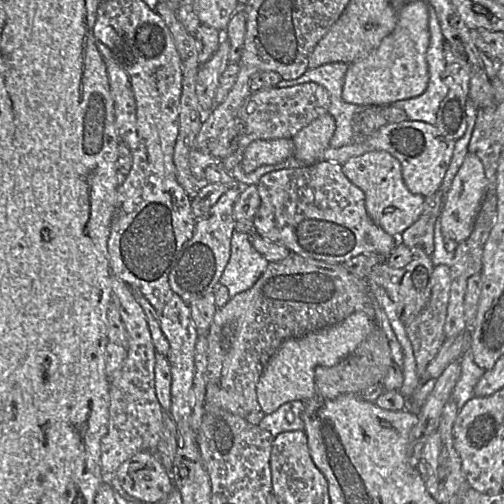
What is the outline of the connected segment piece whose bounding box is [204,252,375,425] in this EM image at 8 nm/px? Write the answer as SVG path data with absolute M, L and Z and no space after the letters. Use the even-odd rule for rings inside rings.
M291 252L288 257L281 261L269 263L266 270L251 288L231 297L224 306L217 309L213 321L207 331L206 393L204 399L205 414L215 414L228 411L244 418L251 424L258 425L266 414L261 409L261 406L257 400L256 385L266 364L269 362L270 358L274 355L278 348L289 339L300 338L309 333L338 324L355 312L363 312L375 321L375 309L373 306L370 290L368 288L367 280L357 277L348 271L343 266L343 264L327 263L321 260L304 257L293 252Z

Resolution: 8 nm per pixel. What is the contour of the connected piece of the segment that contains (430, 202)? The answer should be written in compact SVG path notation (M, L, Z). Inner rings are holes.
M438 189L425 197L423 210L417 221L397 237L398 242L411 250L414 258L430 256L435 249L435 226L438 223L446 193Z

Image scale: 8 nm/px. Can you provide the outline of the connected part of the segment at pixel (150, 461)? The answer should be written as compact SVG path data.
M149 451L127 459L114 477L128 495L143 503L158 502L176 487L171 473Z

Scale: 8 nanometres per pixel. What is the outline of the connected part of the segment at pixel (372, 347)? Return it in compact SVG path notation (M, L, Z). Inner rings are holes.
M375 323L371 333L349 356L334 366L319 366L315 369L315 395L334 399L344 394L360 393L363 389L381 382L392 362L387 336Z

